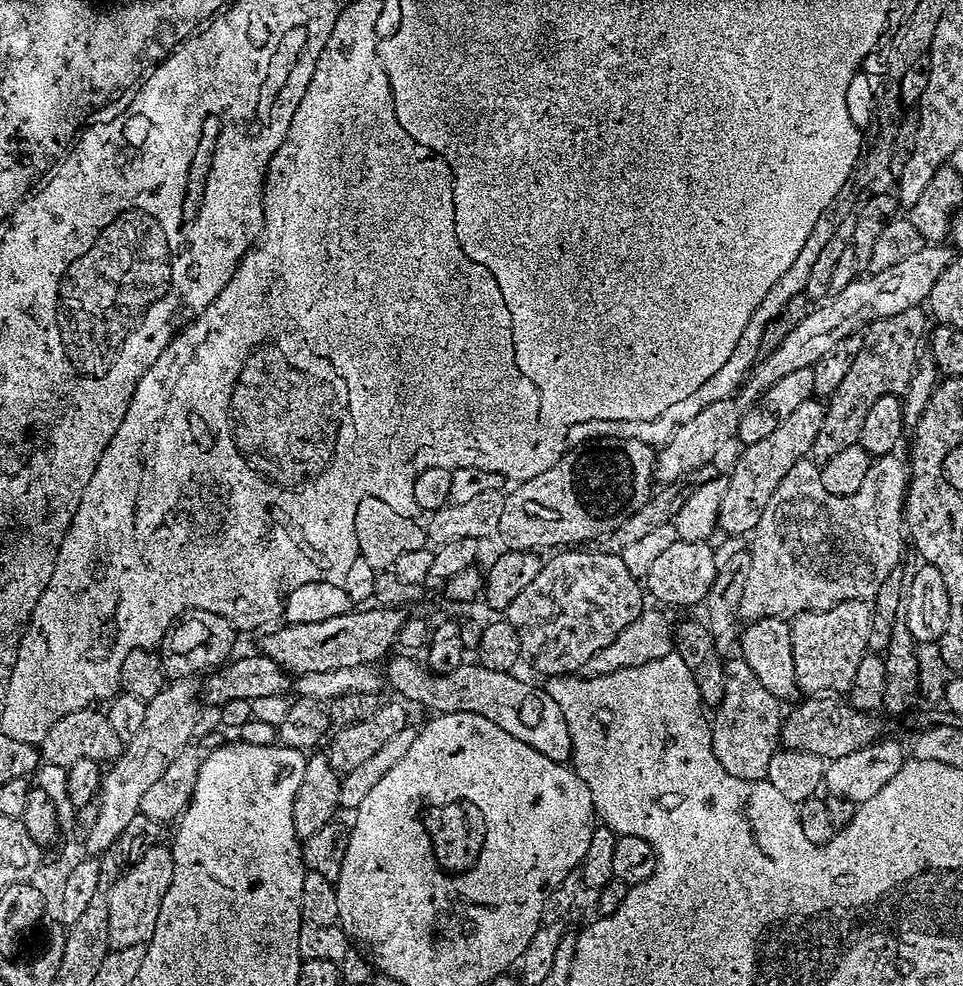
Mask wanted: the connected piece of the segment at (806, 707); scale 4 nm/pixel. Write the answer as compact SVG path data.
M820 694L815 698L806 698L792 713L783 717L780 726L779 743L784 748L793 748L819 756L827 762L837 760L846 754L854 754L854 750L866 748L877 739L876 724L871 715L852 707L840 698L828 694Z

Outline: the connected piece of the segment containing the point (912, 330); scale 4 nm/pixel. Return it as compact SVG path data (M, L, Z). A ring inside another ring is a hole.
M913 306L889 316L879 315L863 329L860 349L852 352L850 370L842 378L838 388L827 397L824 404L822 426L810 456L816 462L827 462L838 454L838 450L853 447L859 441L860 431L864 429L864 419L873 401L885 394L903 393L914 373L912 350L916 344L912 339L920 328L926 312L923 307Z

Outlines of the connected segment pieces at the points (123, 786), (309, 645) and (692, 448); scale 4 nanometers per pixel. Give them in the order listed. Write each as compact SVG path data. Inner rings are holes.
M191 679L173 680L165 686L153 700L145 703L146 718L142 718L142 727L139 728L138 734L134 734L134 738L126 741L122 754L114 760L107 770L101 775L100 790L97 792L97 809L94 820L94 826L87 834L87 838L82 841L82 848L85 848L87 855L100 856L102 852L113 848L117 845L118 838L134 816L140 814L140 803L142 802L142 794L146 794L146 790L150 790L150 786L154 786L154 782L158 782L158 778L162 778L162 774L166 770L166 766L170 766L170 762L174 762L176 753L182 748L189 747L192 731L196 728L196 704L194 698L198 696L198 688L196 688Z
M365 607L365 612L349 610L338 618L324 618L322 622L285 623L284 628L273 627L268 630L273 632L263 633L265 636L260 640L259 651L273 660L281 671L293 677L322 674L326 670L342 670L342 666L369 665L376 662L372 660L378 660L384 655L387 657L393 651L391 648L396 644L398 630L406 619L399 607L372 607Z
M736 398L710 402L694 418L685 420L684 424L675 428L667 441L655 453L654 456L654 480L660 486L672 486L683 476L688 476L691 472L699 470L703 464L708 464L720 452L720 447L729 439L735 437L740 421L742 404Z

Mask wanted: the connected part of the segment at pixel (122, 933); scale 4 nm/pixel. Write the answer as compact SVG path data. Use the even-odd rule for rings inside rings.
M163 843L146 850L142 857L133 859L129 868L119 873L117 880L110 887L109 918L107 943L113 949L128 948L132 944L147 945L154 934L154 922L158 922L158 910L162 906L162 898L172 885L174 878L174 862L171 847Z

